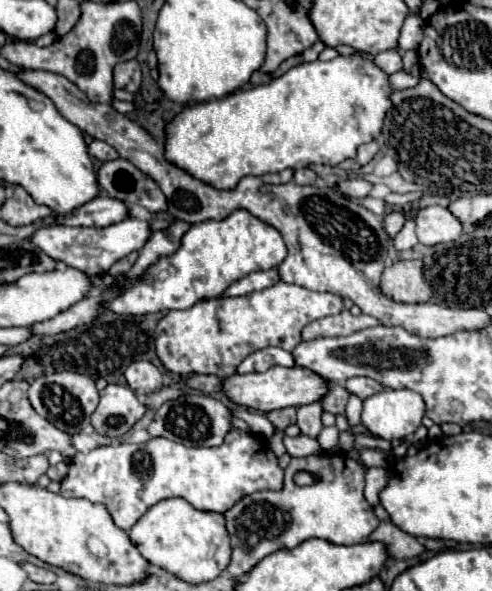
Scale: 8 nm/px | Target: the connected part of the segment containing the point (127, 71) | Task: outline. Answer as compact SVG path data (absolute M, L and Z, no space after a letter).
M137 60L119 62L113 72L115 88L125 88L129 92L137 92L141 88L141 66Z

